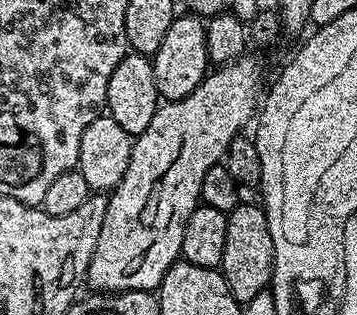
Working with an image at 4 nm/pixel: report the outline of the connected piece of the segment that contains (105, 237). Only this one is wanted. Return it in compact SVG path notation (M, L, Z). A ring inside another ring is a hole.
M245 53L230 63L217 66L186 97L164 101L157 106L150 125L135 136L126 177L122 177L115 191L108 195L106 221L102 221L102 233L98 233L98 245L86 276L87 286L92 286L89 288L93 292L155 292L159 288L164 274L181 258L186 221L190 221L190 213L194 213L200 203L202 177L206 177L206 169L225 158L228 146L245 130L243 127L248 118L251 115L253 118L262 99L263 83L264 71L259 61L251 53Z

